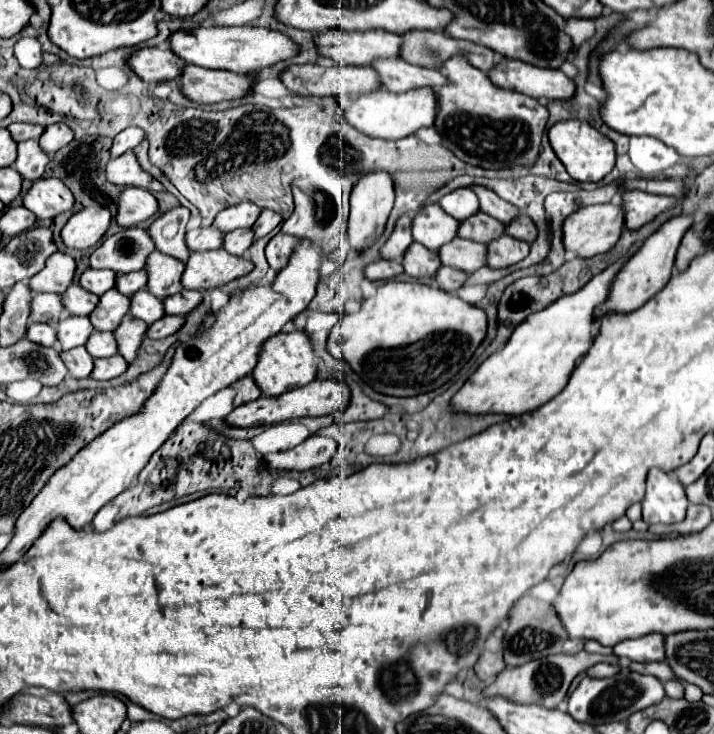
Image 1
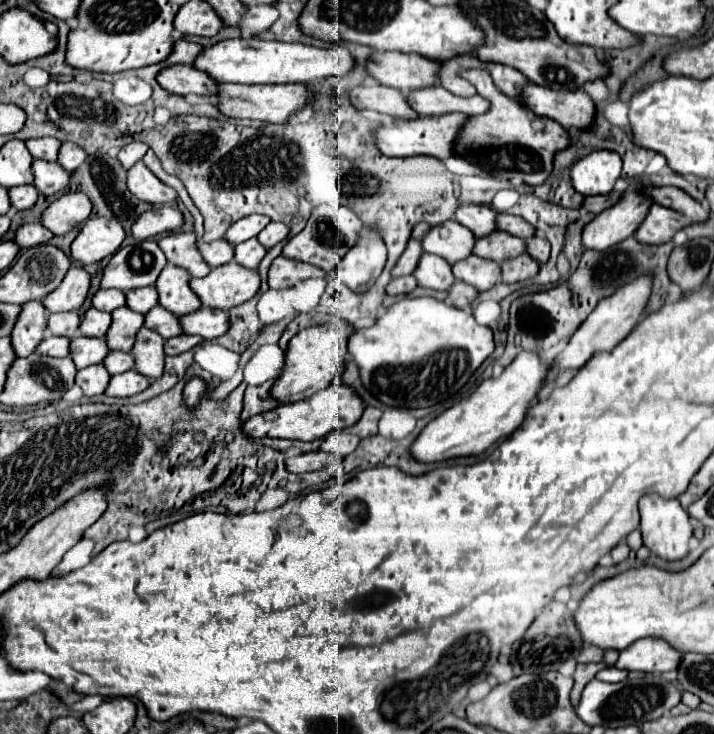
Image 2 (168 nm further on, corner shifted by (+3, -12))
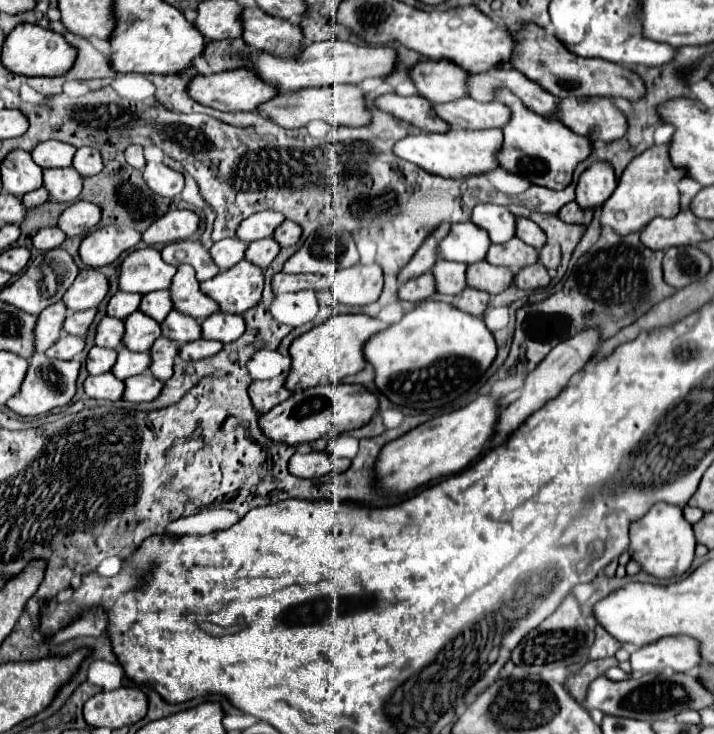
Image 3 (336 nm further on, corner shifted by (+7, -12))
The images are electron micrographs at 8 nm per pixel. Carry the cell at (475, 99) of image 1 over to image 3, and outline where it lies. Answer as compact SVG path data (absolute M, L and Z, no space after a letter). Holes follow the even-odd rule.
M499 87L495 91L497 101L505 103L511 109L511 119L503 127L505 141L501 151L497 153L499 167L527 179L533 185L541 185L547 189L565 189L571 181L571 173L579 161L583 161L591 153L589 139L575 135L571 129L561 125L559 121L549 121L533 111L529 111L509 89Z

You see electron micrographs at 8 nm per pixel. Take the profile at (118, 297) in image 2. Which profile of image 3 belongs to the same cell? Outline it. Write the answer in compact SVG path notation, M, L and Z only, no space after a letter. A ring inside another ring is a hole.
M115 293L109 303L107 303L107 315L117 317L117 319L125 319L129 313L137 311L141 301L139 293Z

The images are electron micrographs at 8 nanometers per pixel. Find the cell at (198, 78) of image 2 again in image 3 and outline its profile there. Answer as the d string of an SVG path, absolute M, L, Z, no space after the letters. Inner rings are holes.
M233 69L233 71L223 71L223 73L211 73L211 75L195 75L187 85L187 93L189 97L193 97L193 101L219 109L219 111L235 111L235 109L257 111L261 103L265 103L279 91L273 85L259 81L257 77L253 77L253 73L245 69Z

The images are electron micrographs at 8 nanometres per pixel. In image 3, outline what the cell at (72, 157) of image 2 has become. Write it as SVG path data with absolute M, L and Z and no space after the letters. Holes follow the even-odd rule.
M79 147L73 157L73 167L83 177L91 177L103 169L103 159L95 147Z

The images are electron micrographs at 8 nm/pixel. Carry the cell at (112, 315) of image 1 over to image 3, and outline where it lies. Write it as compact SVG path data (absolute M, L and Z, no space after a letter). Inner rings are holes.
M133 311L125 323L125 349L129 351L149 351L153 341L161 335L159 323L141 311Z

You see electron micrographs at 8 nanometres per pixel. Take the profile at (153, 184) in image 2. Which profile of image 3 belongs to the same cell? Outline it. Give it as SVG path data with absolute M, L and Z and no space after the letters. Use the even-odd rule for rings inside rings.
M147 163L143 167L145 185L161 197L175 197L183 191L183 173L173 171L161 163Z

